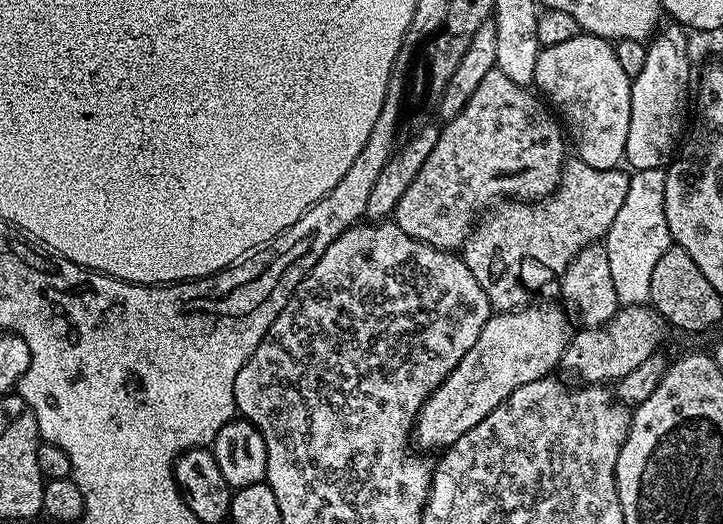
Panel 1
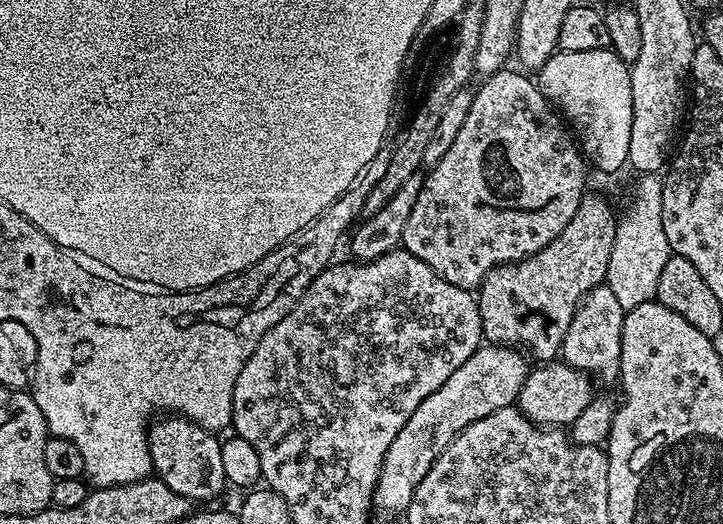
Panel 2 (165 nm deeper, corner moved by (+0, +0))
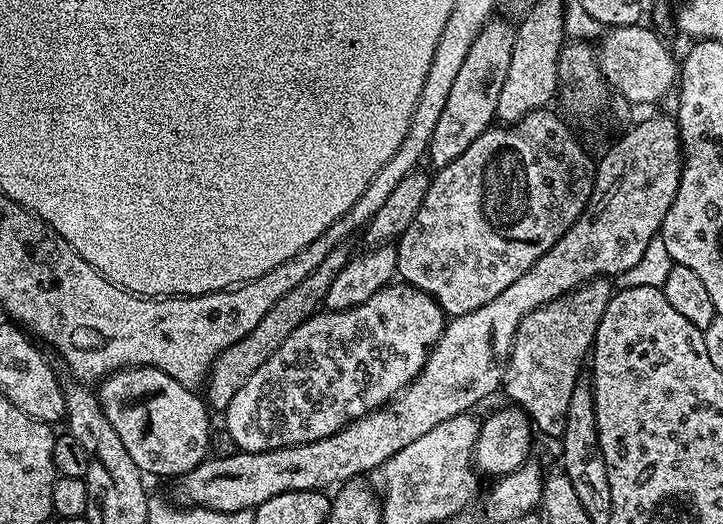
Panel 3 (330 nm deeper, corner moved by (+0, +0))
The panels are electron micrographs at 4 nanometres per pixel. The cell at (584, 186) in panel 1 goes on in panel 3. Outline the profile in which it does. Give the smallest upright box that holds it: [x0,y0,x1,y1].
[502,275,614,437]

